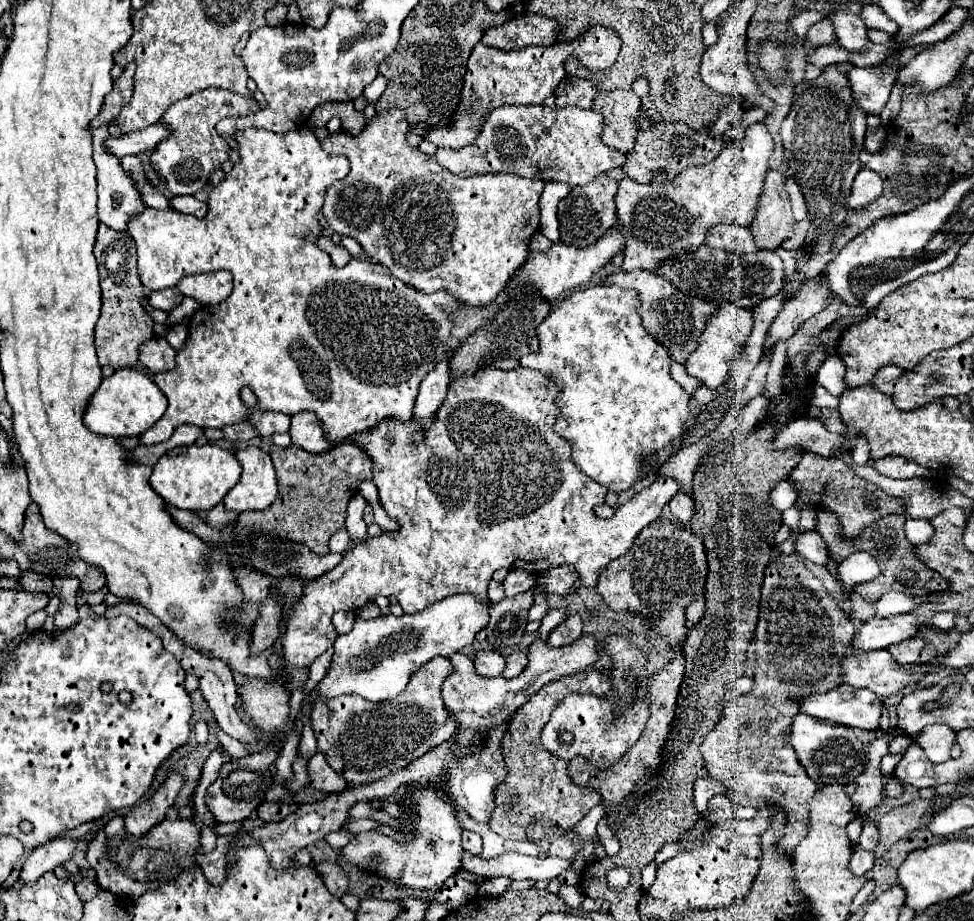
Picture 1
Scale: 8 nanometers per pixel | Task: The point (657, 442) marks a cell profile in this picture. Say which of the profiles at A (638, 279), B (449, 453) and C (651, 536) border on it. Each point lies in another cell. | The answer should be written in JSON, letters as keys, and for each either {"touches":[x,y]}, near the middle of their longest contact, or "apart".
{"A":{"touches":[640,316]},"B":{"touches":[555,422]},"C":"apart"}

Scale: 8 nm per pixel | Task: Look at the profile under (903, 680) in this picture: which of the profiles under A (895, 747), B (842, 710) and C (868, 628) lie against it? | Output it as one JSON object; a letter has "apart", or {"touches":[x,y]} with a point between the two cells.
{"A":"apart","B":{"touches":[865,687]},"C":{"touches":[871,650]}}

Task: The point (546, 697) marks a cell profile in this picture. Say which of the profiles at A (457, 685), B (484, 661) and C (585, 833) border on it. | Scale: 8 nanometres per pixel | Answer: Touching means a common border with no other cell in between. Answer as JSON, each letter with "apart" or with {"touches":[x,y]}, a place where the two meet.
{"A":{"touches":[544,685]},"B":"apart","C":{"touches":[587,814]}}

